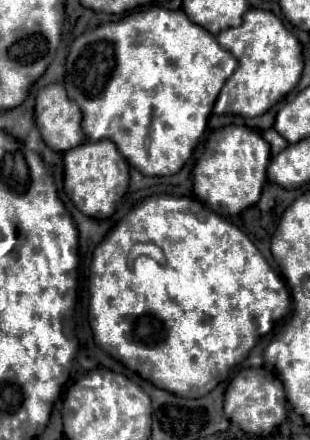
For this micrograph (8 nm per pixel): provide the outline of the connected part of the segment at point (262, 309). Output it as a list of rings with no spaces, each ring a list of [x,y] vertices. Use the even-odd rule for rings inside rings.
[[[161,194],[143,199],[134,208],[94,249],[88,283],[88,319],[94,341],[156,387],[186,399],[204,397],[234,365],[246,359],[261,336],[285,323],[290,313],[288,287],[272,271],[246,233],[232,221],[210,211],[196,197]],[[146,241],[156,243],[162,253],[164,250],[164,266],[146,255],[136,257],[130,265],[128,257],[132,247]]]

